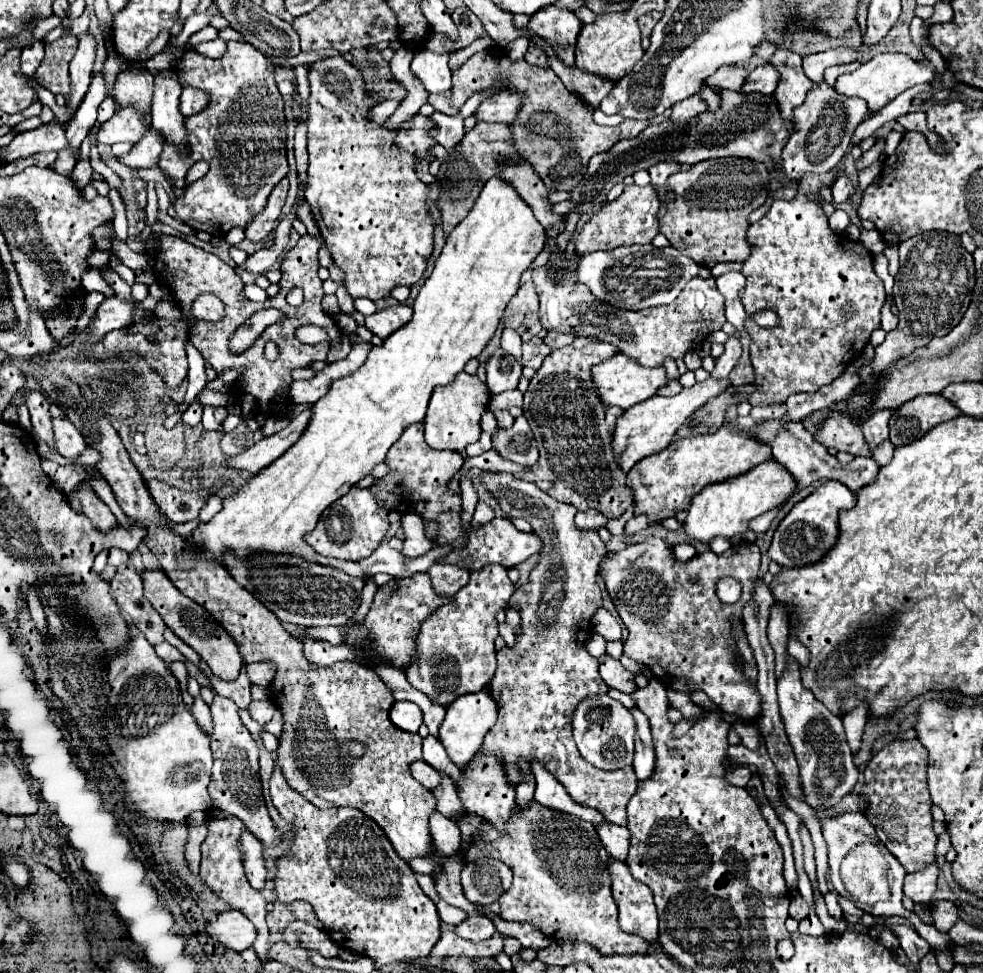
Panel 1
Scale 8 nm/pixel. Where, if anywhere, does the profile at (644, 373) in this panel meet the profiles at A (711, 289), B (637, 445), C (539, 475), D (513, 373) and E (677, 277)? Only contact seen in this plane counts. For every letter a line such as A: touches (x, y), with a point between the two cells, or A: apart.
A: touches (638, 362)
B: touches (640, 402)
C: touches (596, 387)
D: apart
E: apart

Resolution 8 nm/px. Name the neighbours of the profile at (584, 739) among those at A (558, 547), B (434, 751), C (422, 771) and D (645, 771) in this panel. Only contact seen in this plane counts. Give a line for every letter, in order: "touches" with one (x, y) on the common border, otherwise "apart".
A: touches (575, 742)
B: apart
C: apart
D: touches (634, 737)

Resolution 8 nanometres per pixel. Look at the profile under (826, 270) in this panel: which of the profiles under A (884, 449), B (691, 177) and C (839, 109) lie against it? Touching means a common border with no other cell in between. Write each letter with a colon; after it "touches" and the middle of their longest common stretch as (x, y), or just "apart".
A: apart
B: touches (748, 242)
C: touches (807, 172)

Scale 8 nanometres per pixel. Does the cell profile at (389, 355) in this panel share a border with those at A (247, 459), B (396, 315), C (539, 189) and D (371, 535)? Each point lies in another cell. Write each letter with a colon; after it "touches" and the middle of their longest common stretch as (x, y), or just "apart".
A: touches (290, 447)
B: touches (402, 325)
C: touches (524, 200)
D: touches (329, 556)

